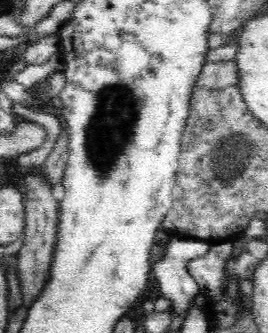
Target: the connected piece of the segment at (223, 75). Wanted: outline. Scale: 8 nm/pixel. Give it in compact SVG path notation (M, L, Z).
M220 61L204 63L200 76L196 80L196 87L219 90L230 86L239 86L240 75L238 75L235 62Z

